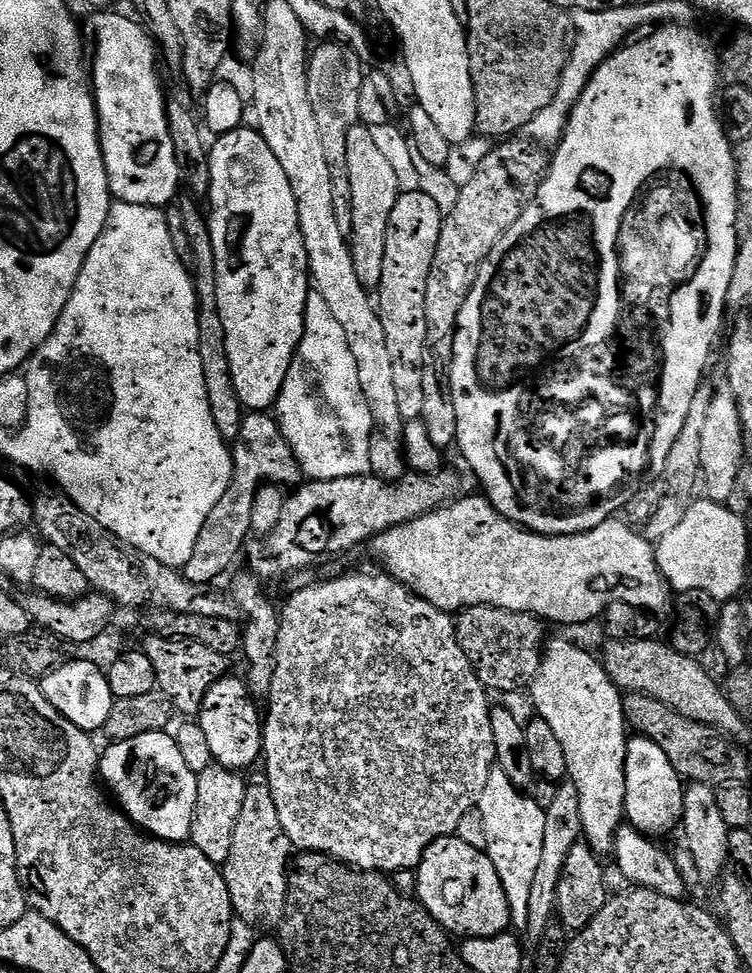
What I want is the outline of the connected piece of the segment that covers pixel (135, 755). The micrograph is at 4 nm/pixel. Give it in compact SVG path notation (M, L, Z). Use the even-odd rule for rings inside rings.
M167 731L138 734L138 738L118 740L107 746L100 757L98 776L110 792L112 787L111 795L124 815L155 839L168 840L171 844L185 843L192 834L198 782L197 773L182 758L175 735Z

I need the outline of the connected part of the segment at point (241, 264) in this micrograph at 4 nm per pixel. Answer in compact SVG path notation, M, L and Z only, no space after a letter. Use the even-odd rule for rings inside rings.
M241 126L233 132L217 135L208 153L210 182L207 199L212 202L208 228L212 231L214 242L214 258L216 259L216 281L218 282L218 314L222 314L222 326L226 326L226 354L230 358L230 374L234 378L234 390L238 390L240 403L249 413L267 413L277 403L283 383L286 382L287 371L291 360L296 357L298 346L304 337L304 315L310 291L308 275L308 255L302 242L302 230L298 222L298 202L294 202L294 190L290 190L290 178L286 178L286 170L282 170L278 158L274 158L274 150L266 146L266 138L262 138L259 130L252 126Z

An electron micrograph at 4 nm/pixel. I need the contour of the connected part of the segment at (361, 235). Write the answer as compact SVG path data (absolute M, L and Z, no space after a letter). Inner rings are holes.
M359 124L346 134L346 162L350 174L350 249L354 260L354 274L358 274L358 282L362 282L364 288L376 290L382 282L382 258L386 254L386 226L390 222L390 210L394 210L394 202L401 192L393 167L377 149L370 127Z

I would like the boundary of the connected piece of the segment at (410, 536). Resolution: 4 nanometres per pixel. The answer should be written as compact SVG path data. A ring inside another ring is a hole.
M473 494L445 504L422 518L414 518L414 522L399 524L378 533L372 537L370 547L385 564L381 565L388 575L402 581L420 599L449 614L485 604L507 612L528 612L549 625L584 624L595 616L596 619L603 617L609 604L626 602L663 618L668 611L673 611L674 593L656 565L653 545L637 529L636 533L620 520L609 519L592 530L569 536L543 536L500 516L487 496Z

